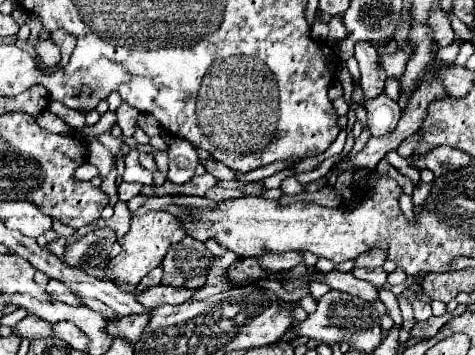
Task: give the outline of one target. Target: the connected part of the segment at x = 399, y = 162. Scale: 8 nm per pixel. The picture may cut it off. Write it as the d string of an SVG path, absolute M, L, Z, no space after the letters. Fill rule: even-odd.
M396 150L390 151L385 158L393 167L407 176L414 186L418 185L420 182L420 171L408 159L399 156Z

